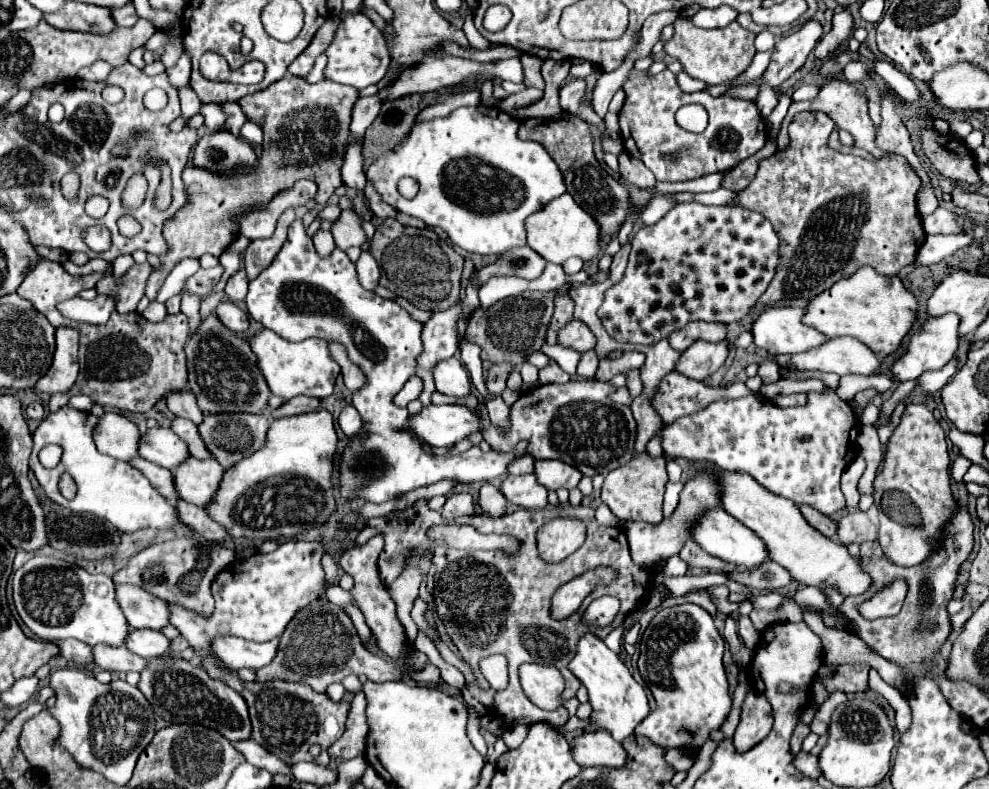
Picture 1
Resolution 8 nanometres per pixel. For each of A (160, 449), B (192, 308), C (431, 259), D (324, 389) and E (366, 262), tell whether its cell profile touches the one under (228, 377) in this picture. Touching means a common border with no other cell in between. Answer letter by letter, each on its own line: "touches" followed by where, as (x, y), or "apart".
A: apart
B: touches (196, 329)
C: apart
D: touches (258, 367)
E: apart

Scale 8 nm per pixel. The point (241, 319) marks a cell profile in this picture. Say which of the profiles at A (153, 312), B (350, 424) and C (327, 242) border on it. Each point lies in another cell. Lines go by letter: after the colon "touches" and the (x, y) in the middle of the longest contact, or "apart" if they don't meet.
A: apart
B: apart
C: apart

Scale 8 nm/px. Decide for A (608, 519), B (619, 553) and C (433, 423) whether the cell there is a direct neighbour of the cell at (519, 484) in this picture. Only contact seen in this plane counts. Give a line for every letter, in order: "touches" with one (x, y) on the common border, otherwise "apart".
A: apart
B: touches (533, 509)
C: apart

